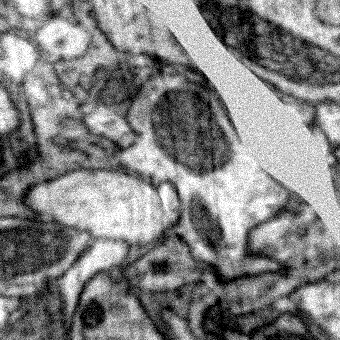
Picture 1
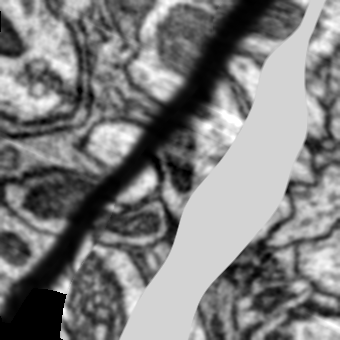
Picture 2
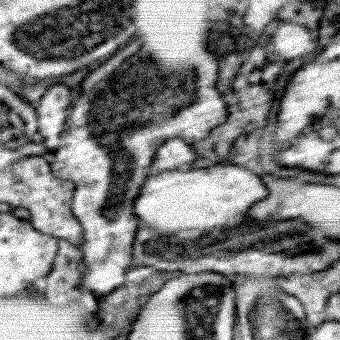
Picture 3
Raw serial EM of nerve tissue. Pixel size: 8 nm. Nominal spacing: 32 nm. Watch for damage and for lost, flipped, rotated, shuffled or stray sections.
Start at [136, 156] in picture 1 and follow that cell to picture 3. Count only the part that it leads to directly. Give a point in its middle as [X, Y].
[171, 156]

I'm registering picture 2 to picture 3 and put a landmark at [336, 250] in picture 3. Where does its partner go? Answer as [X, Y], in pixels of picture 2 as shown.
[19, 203]

